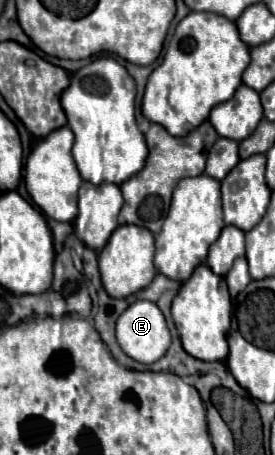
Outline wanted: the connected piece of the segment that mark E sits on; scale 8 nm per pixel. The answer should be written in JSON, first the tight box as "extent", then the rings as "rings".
{"extent":[117,300,171,364],"rings":[[[151,300],[133,302],[117,320],[117,342],[141,364],[157,362],[171,344],[163,312]]]}

